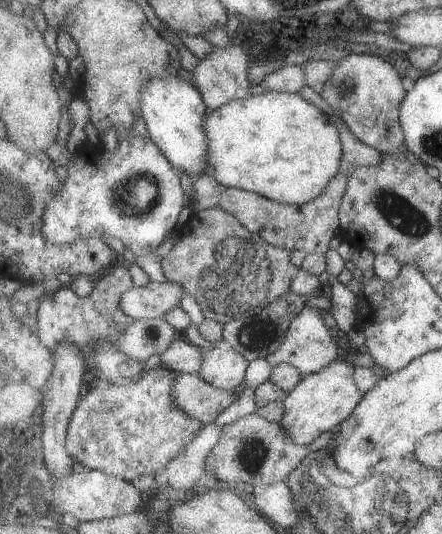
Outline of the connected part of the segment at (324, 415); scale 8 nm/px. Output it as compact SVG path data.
M342 355L323 367L321 371L304 376L302 382L292 392L287 393L284 400L286 412L281 425L295 443L302 446L313 443L321 434L333 431L356 410L364 395L353 379L353 371L355 371L354 366L347 363Z

